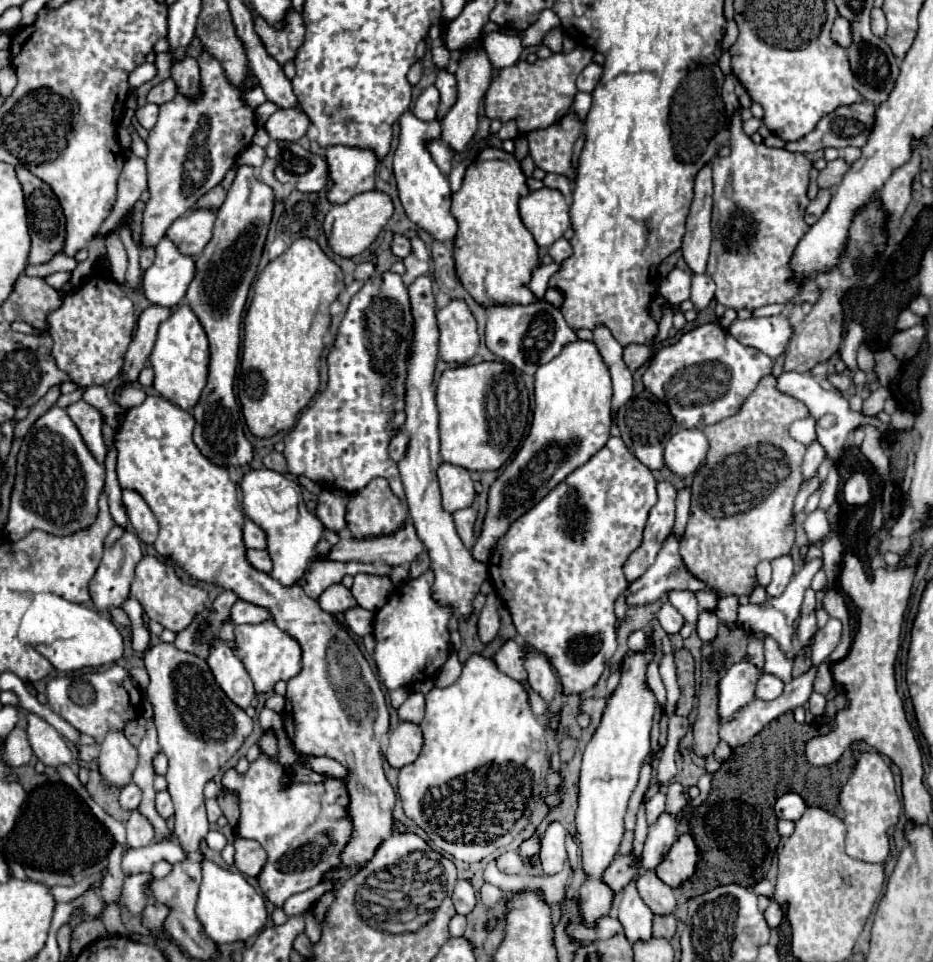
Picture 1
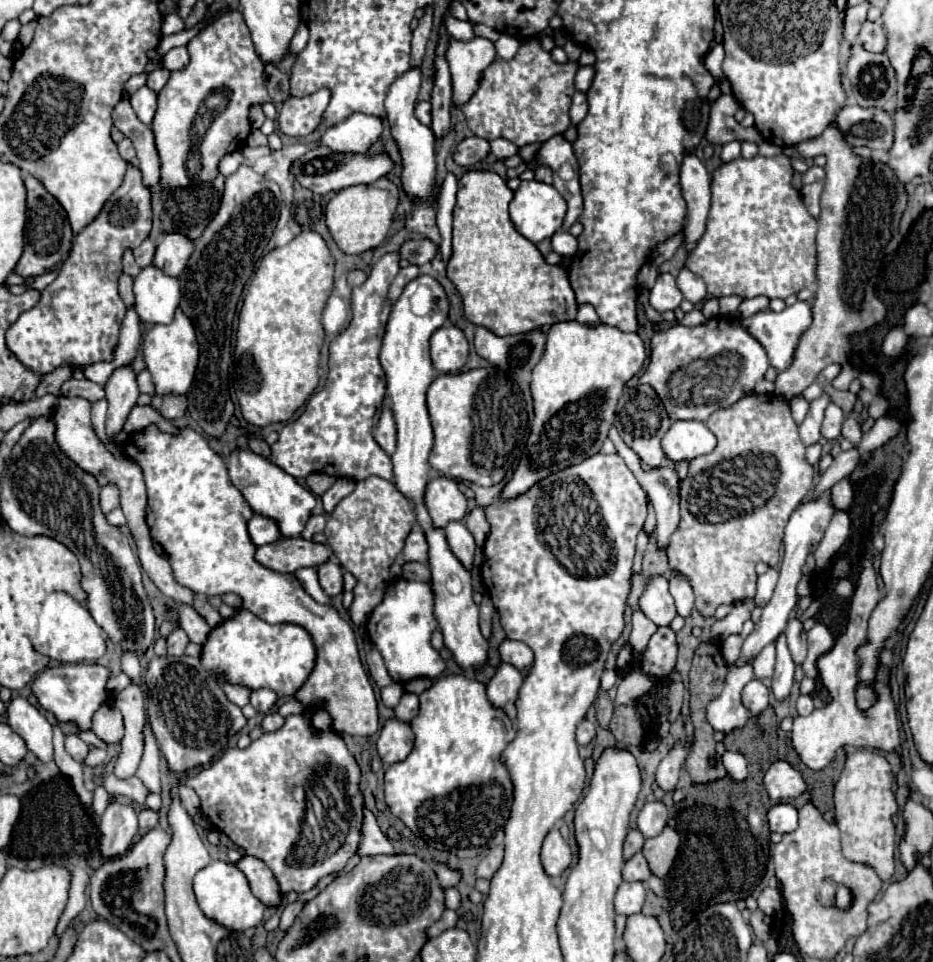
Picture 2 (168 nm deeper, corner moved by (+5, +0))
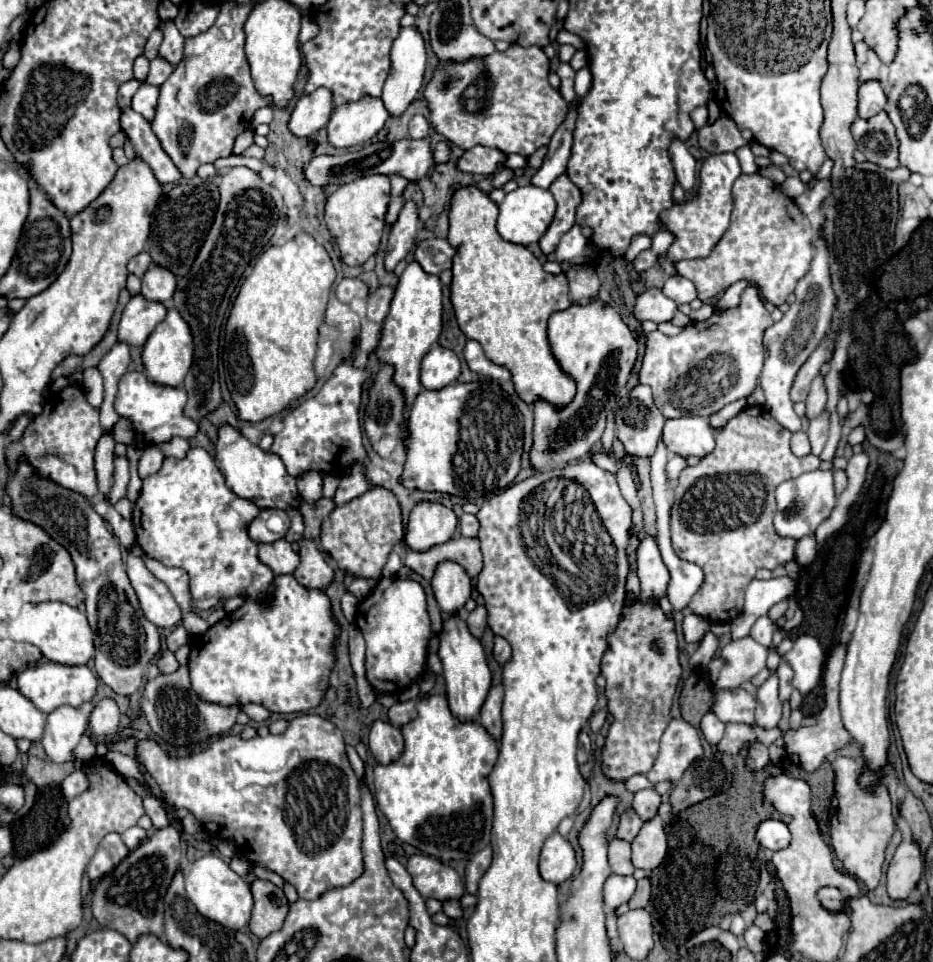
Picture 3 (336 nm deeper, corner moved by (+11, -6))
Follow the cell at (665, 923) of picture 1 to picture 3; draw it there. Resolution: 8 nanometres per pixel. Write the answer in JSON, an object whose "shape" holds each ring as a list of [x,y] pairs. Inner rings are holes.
{"shape":[[[644,877],[638,881],[638,887],[636,887],[636,893],[632,895],[632,899],[628,901],[628,905],[632,909],[638,909],[638,907],[646,907],[650,901],[650,879]]]}

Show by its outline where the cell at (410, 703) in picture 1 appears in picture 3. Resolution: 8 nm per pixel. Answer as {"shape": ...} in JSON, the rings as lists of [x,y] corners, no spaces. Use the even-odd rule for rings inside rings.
{"shape":[[[414,701],[394,703],[394,705],[388,709],[388,717],[390,717],[390,723],[392,723],[392,725],[402,727],[402,725],[406,725],[408,721],[412,721],[412,719],[416,717],[416,703],[414,703]]]}

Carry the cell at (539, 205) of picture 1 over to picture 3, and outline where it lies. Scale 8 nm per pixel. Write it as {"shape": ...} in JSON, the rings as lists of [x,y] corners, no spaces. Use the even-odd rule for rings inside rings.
{"shape":[[[520,185],[514,191],[506,193],[504,201],[498,205],[500,217],[498,217],[498,233],[502,239],[518,245],[530,245],[538,243],[540,237],[546,233],[554,213],[556,213],[556,201],[548,189],[540,189],[536,185]]]}

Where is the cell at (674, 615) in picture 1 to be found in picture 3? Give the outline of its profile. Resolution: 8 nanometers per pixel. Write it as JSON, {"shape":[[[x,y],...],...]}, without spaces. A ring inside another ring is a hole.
{"shape":[[[644,535],[638,545],[638,577],[642,583],[642,601],[648,601],[650,597],[660,599],[666,593],[670,575],[660,557],[658,541],[652,535]]]}

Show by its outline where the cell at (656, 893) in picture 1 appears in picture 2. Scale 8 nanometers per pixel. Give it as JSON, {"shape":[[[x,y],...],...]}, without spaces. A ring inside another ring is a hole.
{"shape":[[[636,853],[630,861],[624,863],[624,869],[622,869],[624,881],[642,881],[642,883],[646,883],[650,879],[650,875],[652,875],[652,871],[650,871],[650,867],[648,867],[642,853]]]}

